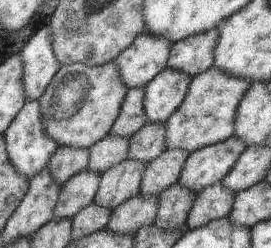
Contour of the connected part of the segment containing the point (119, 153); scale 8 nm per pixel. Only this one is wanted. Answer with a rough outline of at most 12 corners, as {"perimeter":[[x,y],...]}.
{"perimeter":[[111,132],[89,149],[90,172],[102,174],[123,162],[129,138]]}

